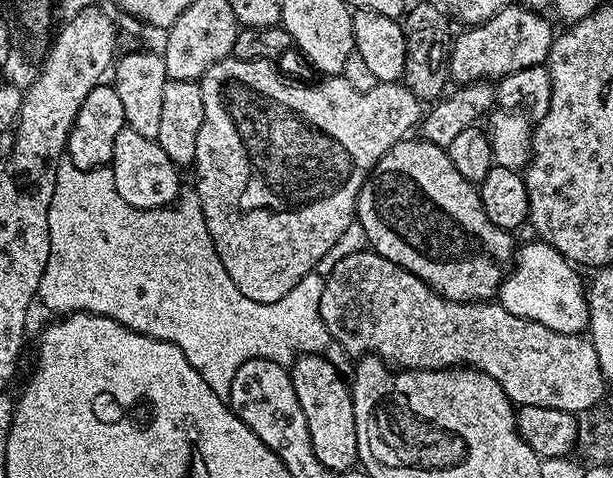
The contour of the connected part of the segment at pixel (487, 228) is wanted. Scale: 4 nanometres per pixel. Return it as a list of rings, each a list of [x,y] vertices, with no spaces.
[[[414,137],[405,138],[397,145],[390,147],[382,155],[363,183],[361,193],[357,197],[355,219],[362,230],[364,240],[369,244],[370,250],[376,251],[381,257],[385,257],[397,265],[401,265],[409,273],[413,273],[418,279],[425,281],[438,295],[443,296],[444,299],[452,299],[458,303],[482,303],[494,300],[499,294],[499,286],[507,278],[509,268],[512,266],[513,260],[517,255],[517,243],[511,240],[514,239],[512,232],[493,225],[493,221],[489,221],[489,217],[485,217],[485,209],[481,205],[478,186],[470,183],[465,177],[461,177],[461,173],[457,173],[453,161],[449,161],[444,148],[433,145],[422,137],[416,137],[416,139]]]

